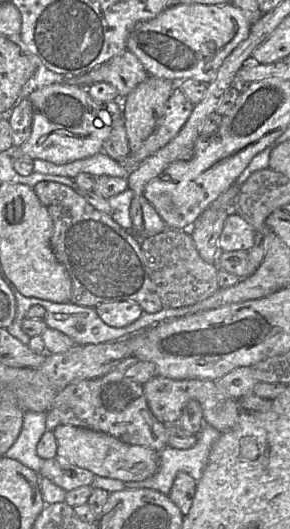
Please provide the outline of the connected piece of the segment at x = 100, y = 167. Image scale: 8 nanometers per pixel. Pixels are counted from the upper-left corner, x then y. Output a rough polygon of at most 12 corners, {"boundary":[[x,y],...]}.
{"boundary":[[102,151],[65,164],[34,159],[35,172],[72,179],[81,172],[127,179],[129,169]]}

